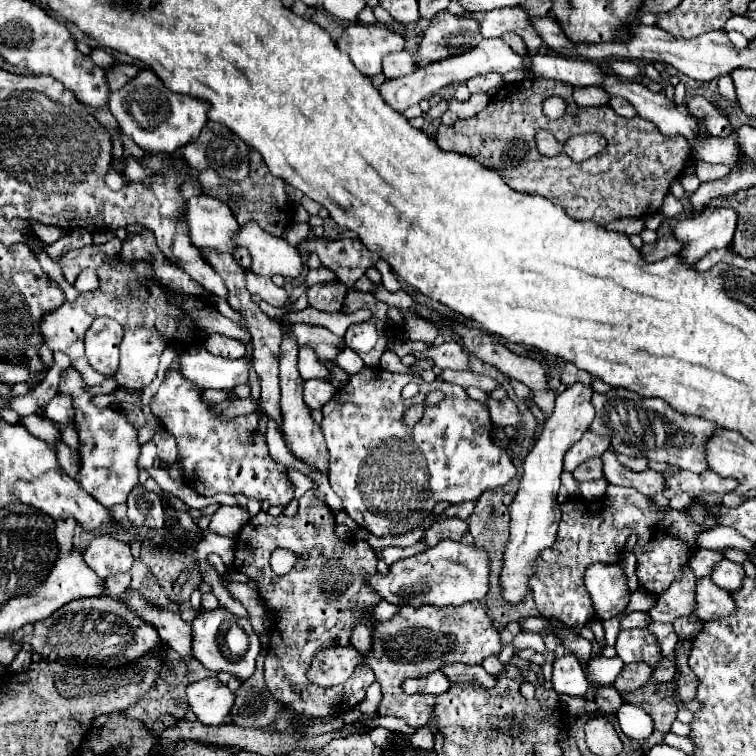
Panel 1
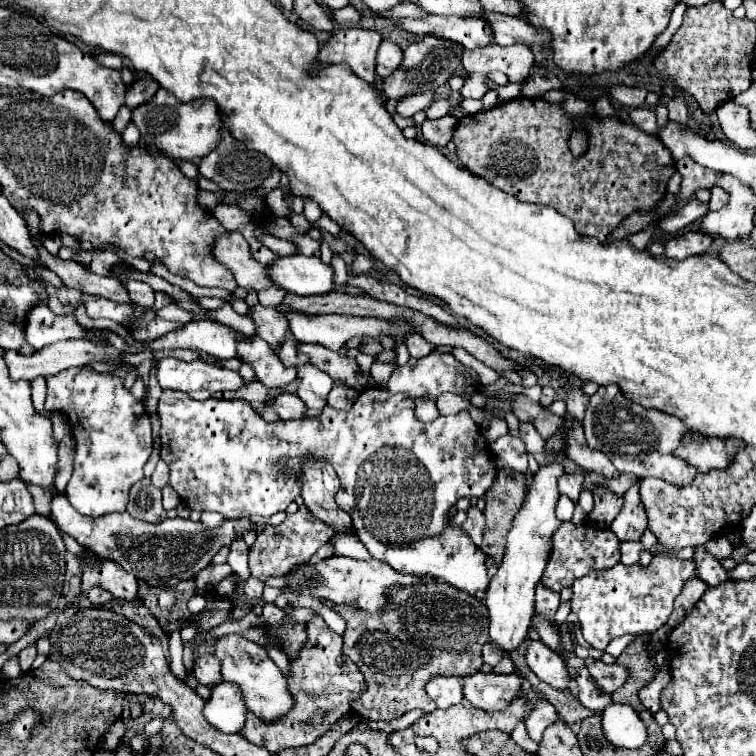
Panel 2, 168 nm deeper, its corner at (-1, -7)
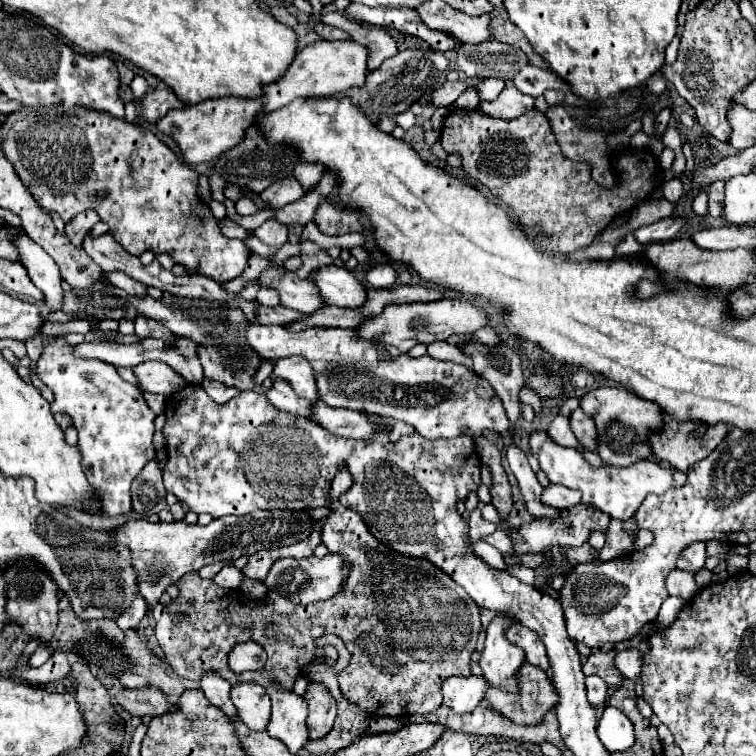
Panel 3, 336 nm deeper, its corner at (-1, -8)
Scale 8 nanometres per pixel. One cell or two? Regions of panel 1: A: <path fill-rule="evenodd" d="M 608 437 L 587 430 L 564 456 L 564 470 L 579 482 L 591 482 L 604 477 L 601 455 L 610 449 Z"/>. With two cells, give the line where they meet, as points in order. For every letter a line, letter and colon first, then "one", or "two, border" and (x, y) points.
A: two, border (600, 456), (591, 457), (582, 462), (572, 473)

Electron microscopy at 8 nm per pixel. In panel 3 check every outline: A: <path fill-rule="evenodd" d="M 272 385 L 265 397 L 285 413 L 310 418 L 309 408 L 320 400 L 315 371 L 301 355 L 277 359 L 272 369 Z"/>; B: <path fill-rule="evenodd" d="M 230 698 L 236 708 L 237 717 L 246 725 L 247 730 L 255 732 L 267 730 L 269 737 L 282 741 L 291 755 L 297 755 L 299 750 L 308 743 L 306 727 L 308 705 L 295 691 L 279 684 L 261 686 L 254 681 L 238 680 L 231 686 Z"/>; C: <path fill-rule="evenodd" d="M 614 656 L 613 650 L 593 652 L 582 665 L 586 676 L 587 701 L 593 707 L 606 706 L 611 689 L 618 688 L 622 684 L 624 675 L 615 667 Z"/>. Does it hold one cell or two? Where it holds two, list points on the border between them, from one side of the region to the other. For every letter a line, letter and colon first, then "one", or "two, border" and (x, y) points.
A: two, border (272, 380), (284, 378), (299, 396), (312, 403)
B: two, border (266, 686), (265, 689), (271, 705), (266, 729)
C: two, border (586, 676), (598, 676), (610, 689)

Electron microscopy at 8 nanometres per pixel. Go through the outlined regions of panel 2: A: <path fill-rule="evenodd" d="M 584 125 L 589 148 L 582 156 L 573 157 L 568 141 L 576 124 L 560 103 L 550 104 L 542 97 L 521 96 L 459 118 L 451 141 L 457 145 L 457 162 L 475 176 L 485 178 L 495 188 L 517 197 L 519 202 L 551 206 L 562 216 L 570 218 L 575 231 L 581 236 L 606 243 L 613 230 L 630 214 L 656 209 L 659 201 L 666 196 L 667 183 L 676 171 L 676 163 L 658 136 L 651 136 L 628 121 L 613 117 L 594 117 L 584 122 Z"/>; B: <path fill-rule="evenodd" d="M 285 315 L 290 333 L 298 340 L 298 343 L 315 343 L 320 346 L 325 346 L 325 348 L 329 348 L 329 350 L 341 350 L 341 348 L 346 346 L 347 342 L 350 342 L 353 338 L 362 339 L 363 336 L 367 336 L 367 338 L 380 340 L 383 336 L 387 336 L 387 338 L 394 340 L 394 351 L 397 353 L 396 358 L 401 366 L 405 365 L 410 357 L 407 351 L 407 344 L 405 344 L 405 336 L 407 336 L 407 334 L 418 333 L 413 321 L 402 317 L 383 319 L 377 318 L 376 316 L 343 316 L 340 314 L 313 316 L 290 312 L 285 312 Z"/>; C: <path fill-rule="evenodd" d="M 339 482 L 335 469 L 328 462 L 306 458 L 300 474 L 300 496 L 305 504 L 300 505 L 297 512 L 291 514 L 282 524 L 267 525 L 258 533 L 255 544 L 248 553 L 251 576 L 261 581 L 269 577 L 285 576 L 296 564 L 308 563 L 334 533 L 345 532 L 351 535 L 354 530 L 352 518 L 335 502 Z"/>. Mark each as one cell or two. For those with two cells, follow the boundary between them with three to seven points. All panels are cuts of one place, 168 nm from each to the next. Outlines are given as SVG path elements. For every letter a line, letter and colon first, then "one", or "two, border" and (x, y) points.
A: one
B: one
C: two, border (304, 504), (320, 521), (329, 525), (334, 532)

